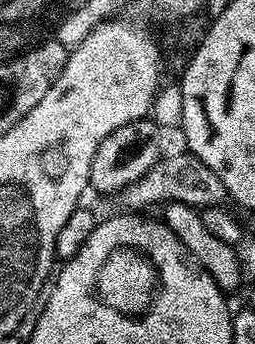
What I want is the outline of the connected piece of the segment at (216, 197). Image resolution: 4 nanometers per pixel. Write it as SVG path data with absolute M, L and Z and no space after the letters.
M191 152L183 153L165 153L154 164L154 168L150 168L150 172L146 172L145 176L120 191L118 200L125 205L123 207L132 212L144 212L155 202L160 202L159 204L181 202L197 208L225 205L229 201L229 196L222 180L218 180L218 176L214 176L214 172L210 172L210 168L206 168L206 164L198 160L198 156L194 156Z

